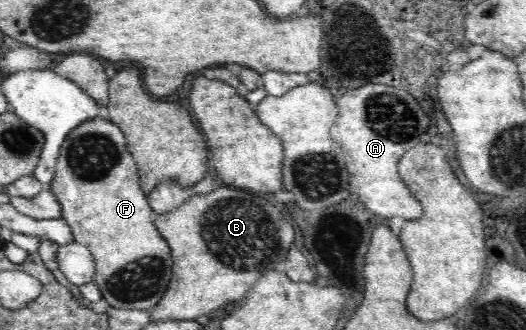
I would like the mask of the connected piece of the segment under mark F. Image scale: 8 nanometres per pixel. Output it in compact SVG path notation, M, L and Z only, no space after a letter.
M106 115L94 117L93 120L84 121L77 125L64 138L62 147L58 155L56 167L52 181L48 185L52 195L61 207L61 219L70 227L73 235L73 241L85 245L91 252L95 261L95 276L93 281L98 285L101 297L104 298L111 307L116 309L150 309L156 305L160 298L164 295L168 283L170 283L170 271L172 271L172 259L170 259L170 249L168 243L160 237L160 233L156 233L155 216L152 208L149 206L147 195L142 191L140 183L140 174L136 160L132 153L128 150L127 141L122 130L114 123L108 121Z

